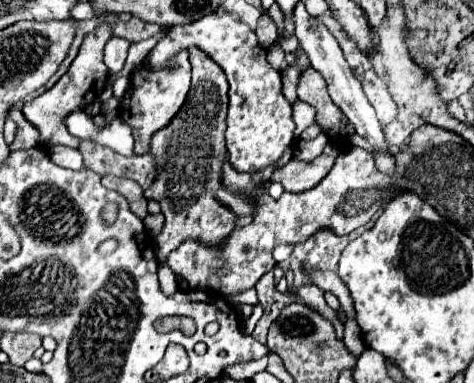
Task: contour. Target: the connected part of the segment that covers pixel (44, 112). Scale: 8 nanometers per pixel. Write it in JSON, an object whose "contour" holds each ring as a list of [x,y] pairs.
{"contour":[[[102,22],[94,32],[84,36],[84,42],[80,46],[78,56],[74,58],[74,62],[70,64],[68,72],[50,88],[46,90],[42,96],[30,100],[24,104],[24,116],[40,130],[40,144],[42,146],[56,146],[56,144],[64,144],[64,146],[72,146],[78,148],[80,142],[76,140],[76,136],[72,136],[66,128],[66,118],[68,114],[76,112],[76,110],[84,110],[88,104],[92,104],[102,90],[106,88],[108,82],[108,68],[102,60],[102,48],[110,38],[110,24]]]}

